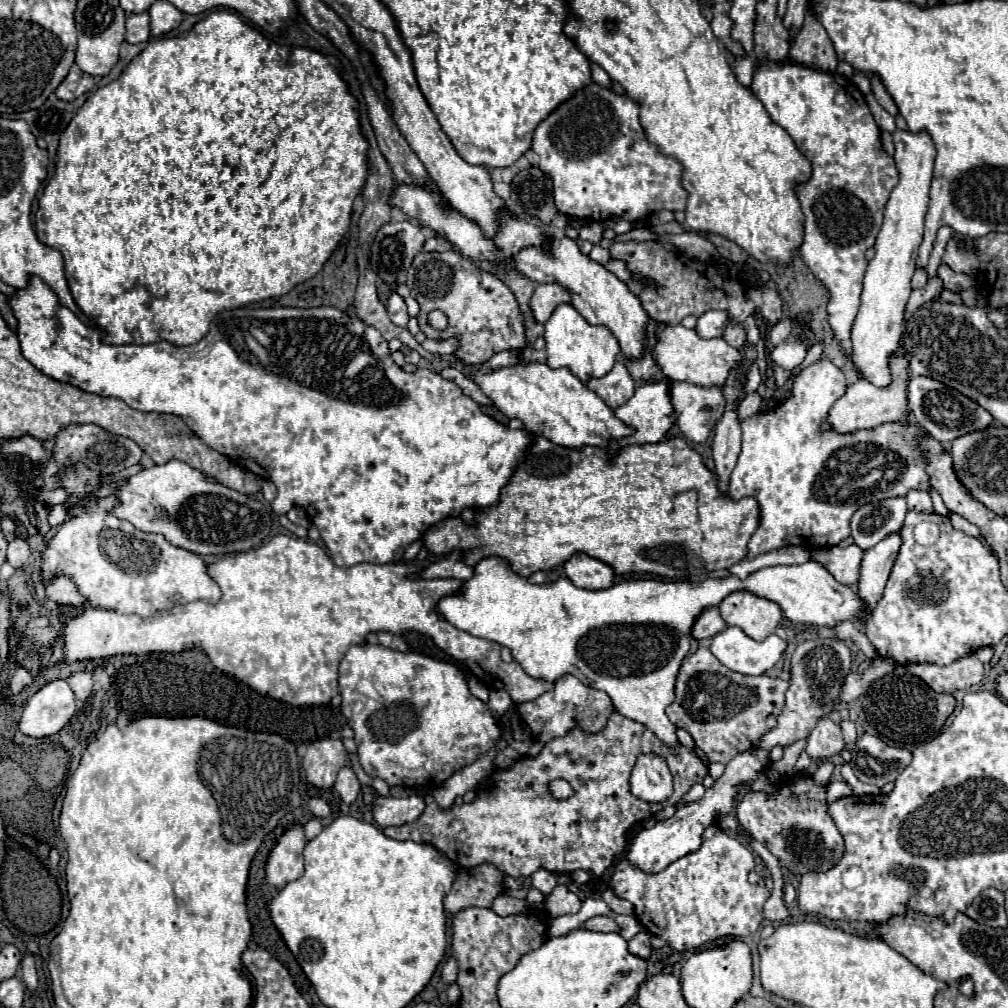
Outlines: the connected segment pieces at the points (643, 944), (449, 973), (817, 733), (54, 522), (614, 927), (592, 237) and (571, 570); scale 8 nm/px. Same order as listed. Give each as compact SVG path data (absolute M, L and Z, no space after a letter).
M646 931L638 933L638 935L628 943L628 949L630 949L632 955L648 959L650 953L652 953L652 947L650 947L650 933L646 933Z
M448 957L444 967L442 967L444 983L454 983L456 981L456 973L458 973L458 961L454 957Z
M822 717L816 727L812 729L812 733L808 735L806 741L806 753L810 757L822 757L822 759L830 759L834 755L838 755L842 749L846 747L840 725L836 725L832 719Z
M59 504L53 506L48 512L48 521L51 527L61 525L69 516L67 512L67 505Z
M598 915L598 917L592 917L584 923L584 927L588 931L600 931L600 933L620 933L620 925L608 917L608 915Z
M593 222L580 229L578 238L580 240L588 240L596 245L603 239L604 229L605 226L601 222Z
M574 553L562 567L566 577L582 589L606 589L614 583L614 571L586 553Z

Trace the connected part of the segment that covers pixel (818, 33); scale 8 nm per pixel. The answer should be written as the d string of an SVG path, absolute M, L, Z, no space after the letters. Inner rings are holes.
M806 13L804 27L800 29L798 35L794 35L794 43L790 47L790 59L826 73L834 73L838 67L834 45L826 29L818 23L818 19L812 13Z

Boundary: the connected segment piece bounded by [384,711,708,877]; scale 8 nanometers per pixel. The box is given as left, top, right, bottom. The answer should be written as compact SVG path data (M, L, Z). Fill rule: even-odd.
M614 711L608 717L608 723L604 725L602 731L588 733L580 725L576 725L564 737L556 737L548 741L536 757L522 757L516 761L512 769L496 771L494 777L486 780L488 787L484 785L478 787L476 799L472 803L452 805L450 809L444 811L438 807L436 799L428 795L424 799L426 809L414 823L384 829L384 835L396 841L410 839L416 843L436 845L436 849L440 849L458 867L494 863L500 871L504 871L510 877L530 877L538 869L546 869L556 875L584 869L584 871L590 871L592 875L602 875L612 865L614 857L624 851L626 831L634 823L652 817L656 811L660 811L666 805L678 805L682 797L690 791L690 787L694 783L702 783L706 775L708 775L708 769L696 757L694 751L690 751L684 745L676 745L676 749L664 749L664 745L660 745L660 739L646 725L630 721ZM652 751L666 757L668 765L672 765L672 771L674 771L674 793L666 803L658 803L658 805L650 805L636 799L630 793L630 785L628 785L628 777L636 757L640 753L652 753ZM554 779L568 781L574 789L574 795L568 799L556 799L550 793L550 783Z

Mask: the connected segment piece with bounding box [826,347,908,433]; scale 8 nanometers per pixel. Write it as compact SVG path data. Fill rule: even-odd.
M900 347L894 359L890 361L890 369L894 375L894 383L890 387L878 389L870 385L866 379L858 379L854 385L846 389L846 393L832 405L828 411L826 423L832 427L836 433L854 433L860 429L872 429L888 421L902 421L906 417L906 381L908 381L908 363L904 357L904 349Z

